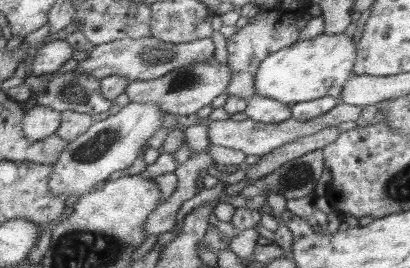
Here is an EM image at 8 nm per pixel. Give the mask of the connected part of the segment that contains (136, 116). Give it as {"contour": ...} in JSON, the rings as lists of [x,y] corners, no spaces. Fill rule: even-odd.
{"contour":[[[128,103],[126,107],[122,107],[116,115],[109,116],[103,122],[94,122],[92,127],[88,128],[84,135],[80,135],[74,141],[68,143],[66,150],[58,158],[58,162],[52,164],[53,170],[48,182],[49,190],[53,196],[68,196],[70,194],[86,195],[94,190],[94,185],[100,181],[106,181],[109,175],[119,169],[126,169],[134,163],[138,154],[143,153],[147,147],[146,142],[158,131],[162,129],[162,120],[164,120],[165,113],[160,111],[158,105],[154,103]]]}

